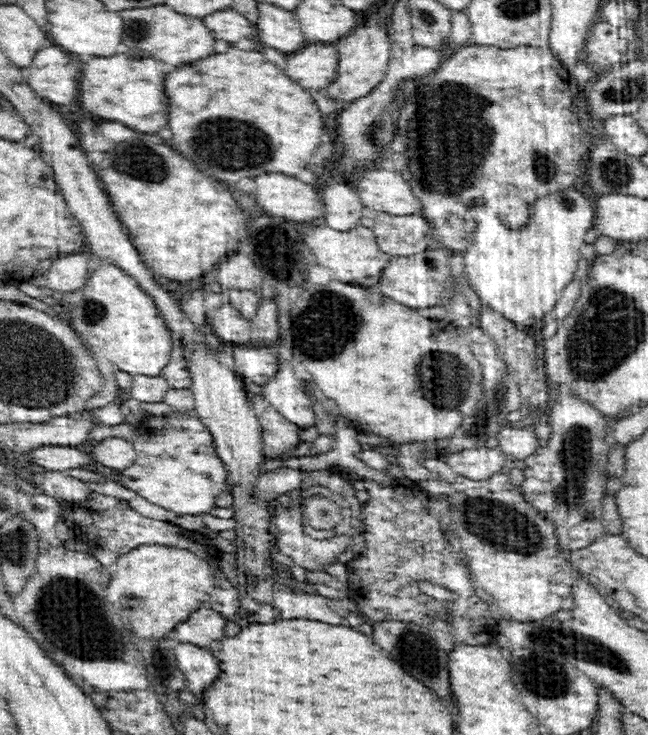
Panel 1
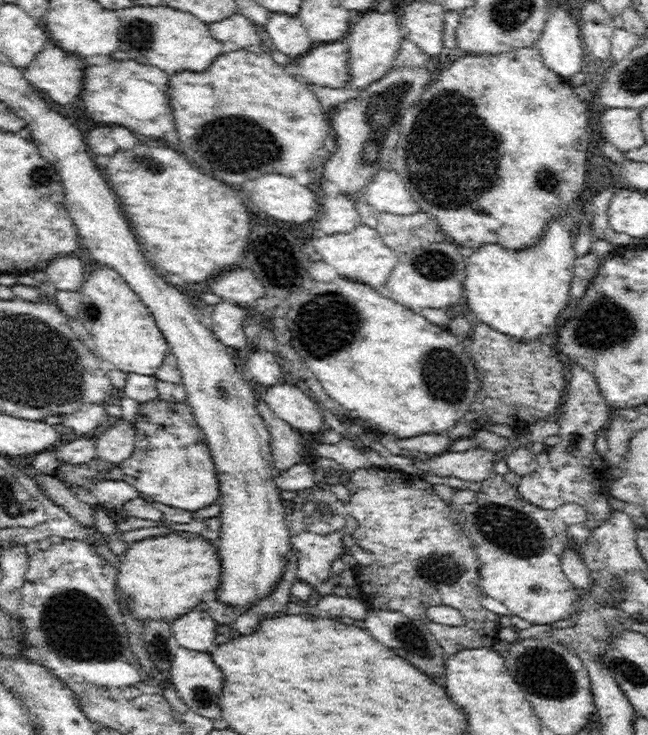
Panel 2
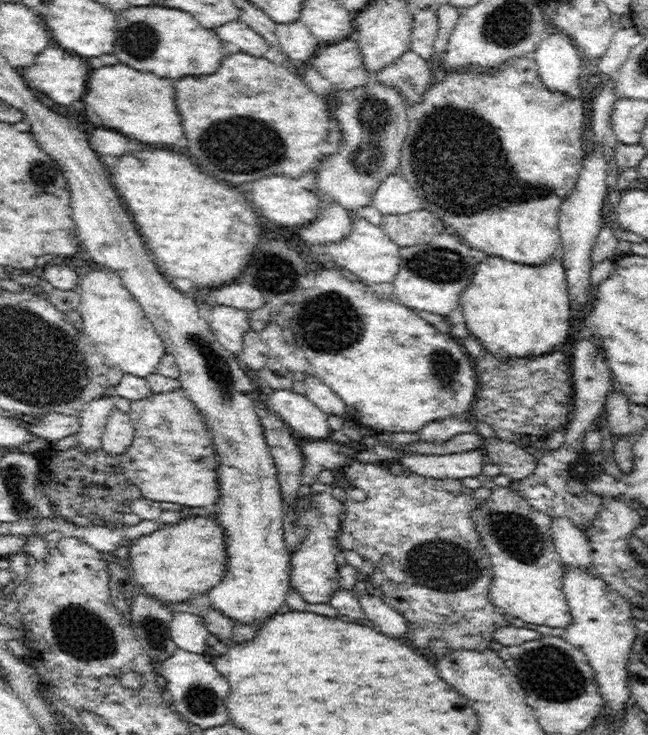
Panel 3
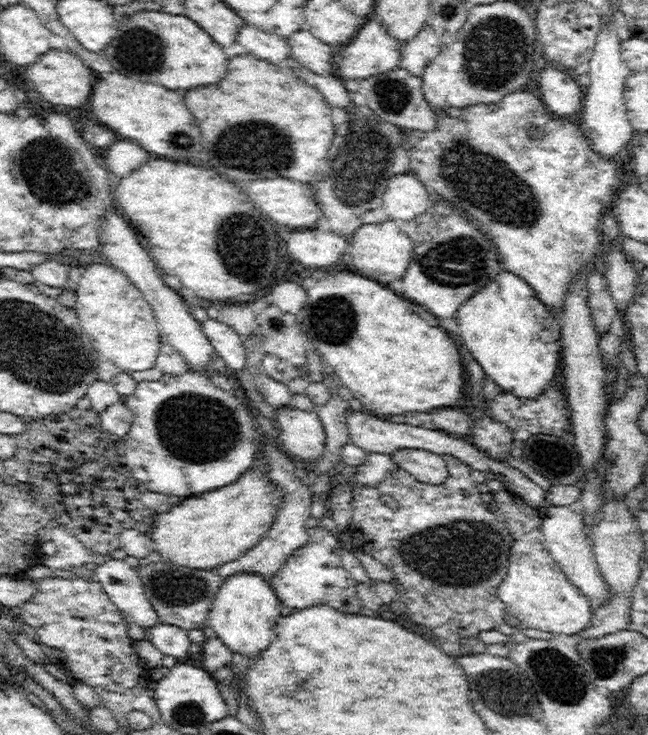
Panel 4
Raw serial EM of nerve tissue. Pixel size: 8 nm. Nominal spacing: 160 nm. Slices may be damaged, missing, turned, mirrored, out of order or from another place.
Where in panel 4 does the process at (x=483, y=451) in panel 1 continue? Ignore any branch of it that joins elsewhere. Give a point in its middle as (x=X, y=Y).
(x=429, y=468)

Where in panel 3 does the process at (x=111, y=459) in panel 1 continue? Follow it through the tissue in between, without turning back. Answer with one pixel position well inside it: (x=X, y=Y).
(x=119, y=431)

